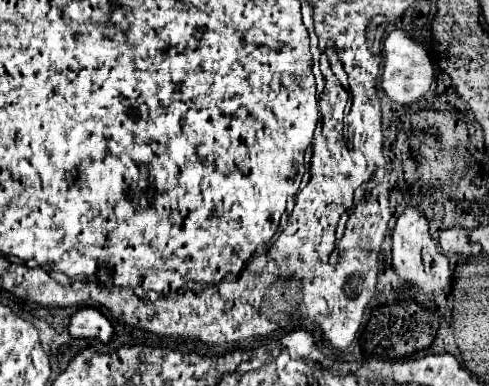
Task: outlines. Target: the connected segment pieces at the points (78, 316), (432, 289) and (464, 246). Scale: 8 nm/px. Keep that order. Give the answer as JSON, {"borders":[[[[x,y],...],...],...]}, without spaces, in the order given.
{"borders":[[[[79,308],[71,316],[69,334],[73,338],[97,338],[101,342],[109,342],[113,336],[113,326],[97,308]]],[[[407,206],[393,228],[393,268],[397,270],[399,278],[409,282],[415,288],[421,288],[425,294],[435,294],[447,288],[451,278],[449,258],[441,254],[429,234],[429,220],[417,206]]],[[[457,224],[439,234],[439,246],[445,254],[449,254],[449,252],[457,252],[463,256],[473,254],[473,246],[469,244],[469,232]]]]}

